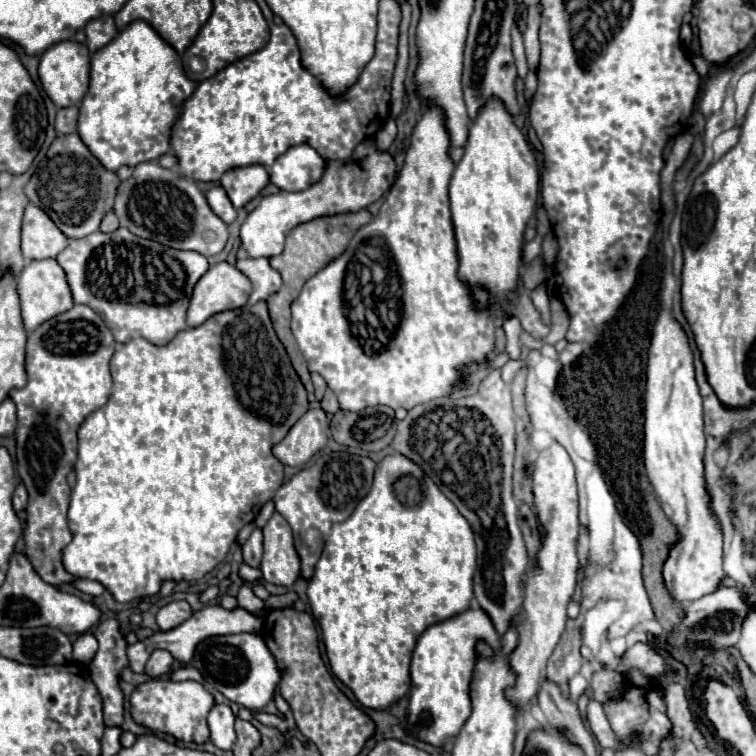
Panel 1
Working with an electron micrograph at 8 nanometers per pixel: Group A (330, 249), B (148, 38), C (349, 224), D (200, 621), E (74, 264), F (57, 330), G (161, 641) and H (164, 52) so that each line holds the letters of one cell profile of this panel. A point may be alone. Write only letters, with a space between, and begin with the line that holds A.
A C
B H
D G
E
F

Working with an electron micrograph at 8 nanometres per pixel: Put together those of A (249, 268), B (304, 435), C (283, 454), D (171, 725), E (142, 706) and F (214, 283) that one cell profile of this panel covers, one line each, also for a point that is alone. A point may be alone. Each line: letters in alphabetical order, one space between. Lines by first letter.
A
B C
D E
F

